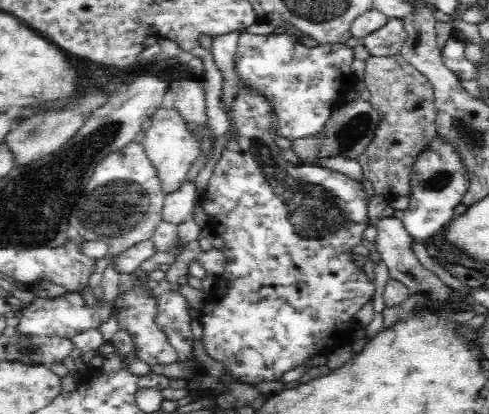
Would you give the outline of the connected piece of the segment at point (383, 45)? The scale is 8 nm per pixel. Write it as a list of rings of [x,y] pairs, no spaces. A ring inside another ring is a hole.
[[[391,18],[381,29],[366,35],[362,43],[371,56],[389,57],[399,53],[403,39],[405,39],[405,30],[401,26],[401,20]]]

